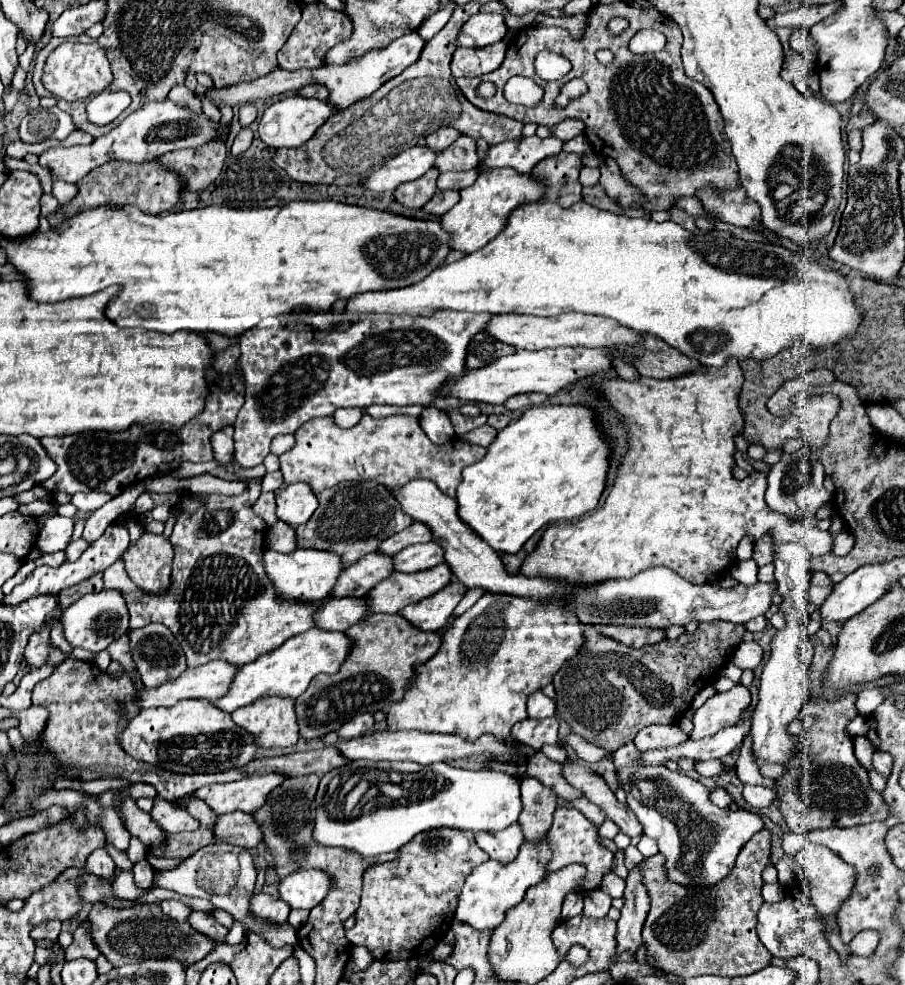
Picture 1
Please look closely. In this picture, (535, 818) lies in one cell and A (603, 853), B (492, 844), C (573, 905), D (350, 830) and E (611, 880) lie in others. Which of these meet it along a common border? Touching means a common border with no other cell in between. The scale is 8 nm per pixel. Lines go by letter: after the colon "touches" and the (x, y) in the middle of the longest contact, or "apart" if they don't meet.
A: touches (552, 820)
B: touches (521, 829)
C: apart
D: touches (521, 800)
E: apart

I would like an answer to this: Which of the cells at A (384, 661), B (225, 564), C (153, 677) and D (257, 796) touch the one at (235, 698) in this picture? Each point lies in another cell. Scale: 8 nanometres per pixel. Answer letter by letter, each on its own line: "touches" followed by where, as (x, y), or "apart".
A: touches (337, 671)
B: touches (278, 646)
C: apart
D: apart

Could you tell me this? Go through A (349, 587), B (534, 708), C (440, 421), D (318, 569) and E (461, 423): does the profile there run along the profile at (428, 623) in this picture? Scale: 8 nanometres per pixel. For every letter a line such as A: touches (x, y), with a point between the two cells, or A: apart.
A: apart
B: apart
C: apart
D: apart
E: apart

